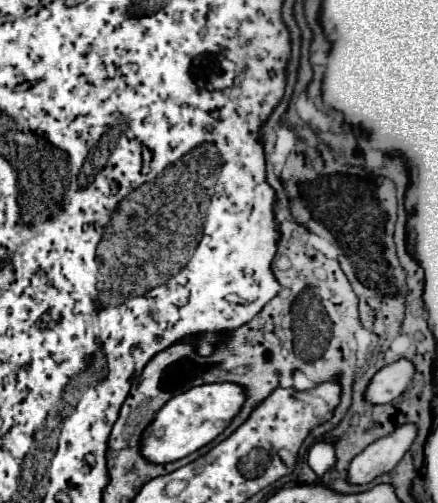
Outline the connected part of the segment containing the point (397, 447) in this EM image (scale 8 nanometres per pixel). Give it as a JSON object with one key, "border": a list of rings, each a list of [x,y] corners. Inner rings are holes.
{"border":[[[402,424],[388,436],[366,446],[350,464],[348,482],[368,484],[376,476],[390,472],[402,460],[402,456],[414,442],[416,434],[418,434],[418,428],[414,424]]]}

